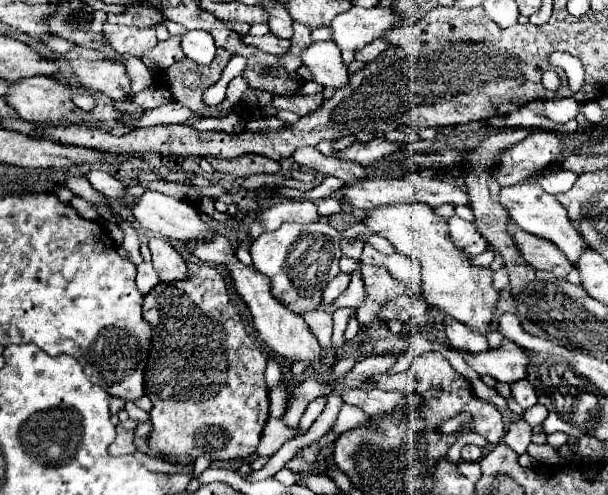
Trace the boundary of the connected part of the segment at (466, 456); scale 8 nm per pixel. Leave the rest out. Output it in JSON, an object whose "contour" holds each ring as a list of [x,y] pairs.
{"contour":[[[467,444],[461,450],[461,460],[463,462],[477,462],[481,456],[483,456],[483,450],[479,446],[473,446],[473,444]]]}

